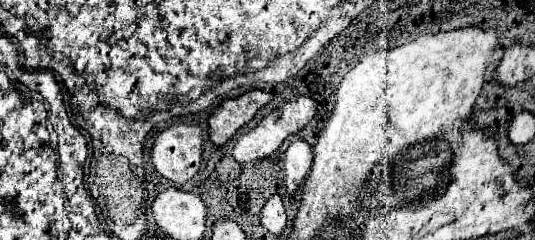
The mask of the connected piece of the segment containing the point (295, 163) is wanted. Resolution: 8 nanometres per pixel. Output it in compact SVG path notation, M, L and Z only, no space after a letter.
M295 138L285 152L285 182L287 182L287 194L291 198L295 198L297 192L301 190L301 184L307 178L311 162L313 162L311 146L305 140Z

